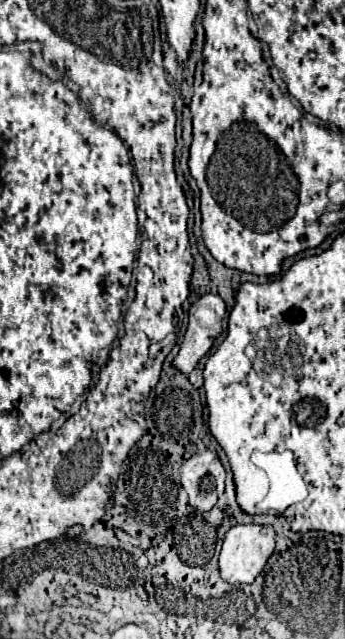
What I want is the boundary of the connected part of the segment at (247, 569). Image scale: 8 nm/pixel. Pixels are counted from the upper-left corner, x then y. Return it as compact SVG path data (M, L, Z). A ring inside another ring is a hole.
M235 525L235 527L231 527L223 539L223 547L221 547L221 555L219 555L221 577L227 583L241 583L241 585L253 583L255 577L265 567L267 559L271 557L273 549L275 549L273 527L263 527L263 525Z

